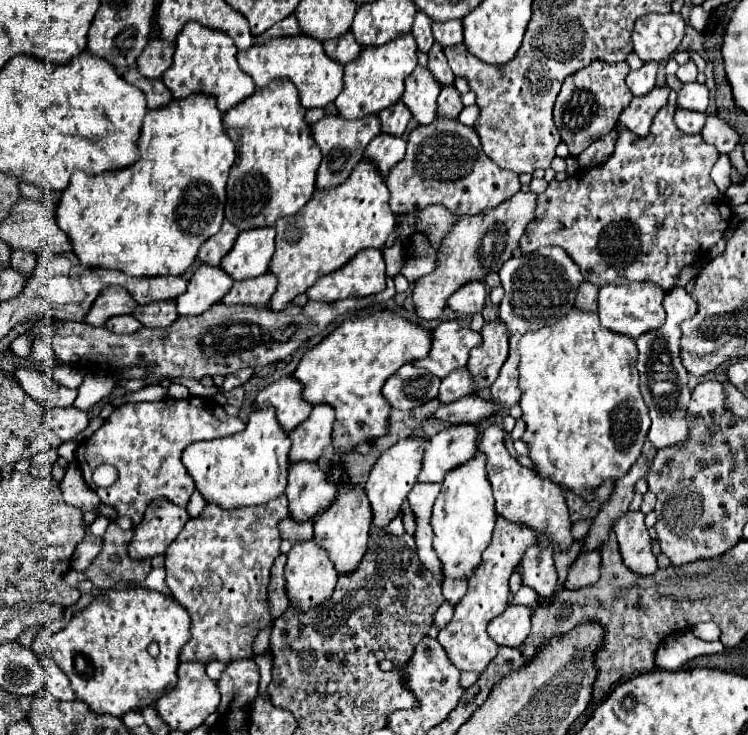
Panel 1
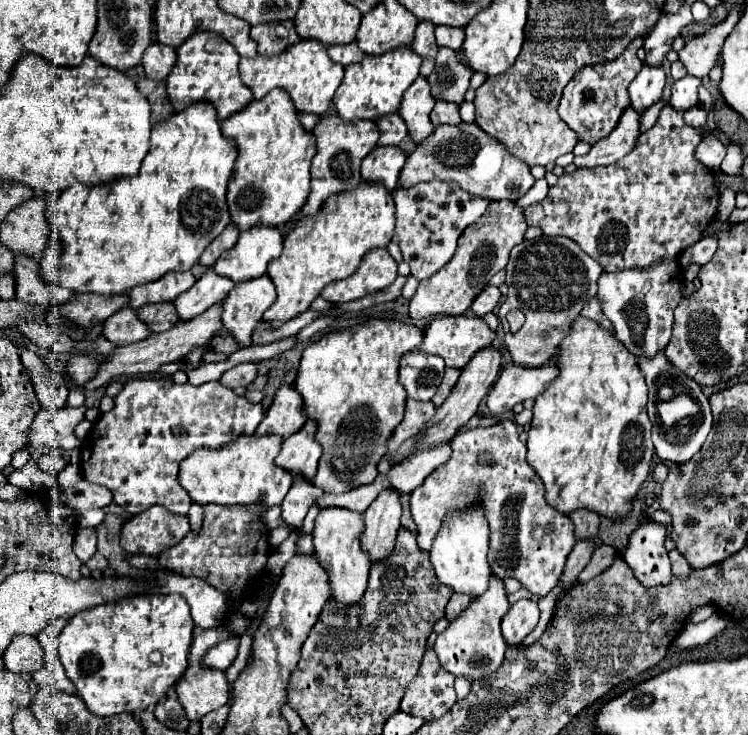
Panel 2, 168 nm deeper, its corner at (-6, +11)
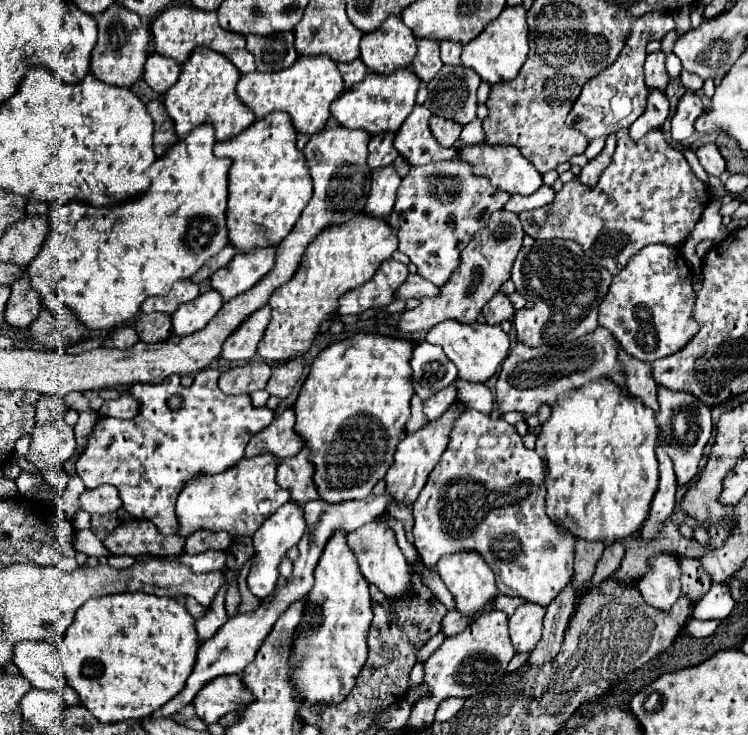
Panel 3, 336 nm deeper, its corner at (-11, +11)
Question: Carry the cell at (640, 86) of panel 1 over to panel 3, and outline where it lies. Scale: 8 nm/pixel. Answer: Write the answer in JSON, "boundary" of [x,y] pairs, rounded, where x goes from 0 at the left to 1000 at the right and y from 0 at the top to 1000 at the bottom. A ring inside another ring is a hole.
{"boundary":[[[869,122],[866,144],[864,144],[861,155],[842,171],[840,182],[845,185],[845,190],[856,190],[872,174],[885,174],[890,161],[893,161],[893,136],[890,136],[890,131],[880,122]]]}

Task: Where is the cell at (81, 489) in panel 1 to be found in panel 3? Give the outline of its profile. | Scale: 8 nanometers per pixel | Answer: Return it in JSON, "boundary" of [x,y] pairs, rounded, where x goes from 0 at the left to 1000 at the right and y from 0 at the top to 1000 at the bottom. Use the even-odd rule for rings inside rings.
{"boundary":[[[139,659],[126,667],[115,667],[107,675],[107,683],[110,683],[110,694],[115,694],[118,699],[147,699],[163,688],[155,664],[150,664],[147,659]]]}

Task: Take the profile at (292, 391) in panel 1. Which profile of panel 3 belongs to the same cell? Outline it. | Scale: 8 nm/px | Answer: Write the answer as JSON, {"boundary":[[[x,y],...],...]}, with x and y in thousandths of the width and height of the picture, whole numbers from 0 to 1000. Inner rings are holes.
{"boundary":[[[385,555],[380,563],[369,566],[366,574],[353,582],[353,588],[342,590],[326,615],[329,623],[345,618],[364,618],[372,626],[382,626],[396,620],[404,612],[404,596],[393,588],[393,558]]]}

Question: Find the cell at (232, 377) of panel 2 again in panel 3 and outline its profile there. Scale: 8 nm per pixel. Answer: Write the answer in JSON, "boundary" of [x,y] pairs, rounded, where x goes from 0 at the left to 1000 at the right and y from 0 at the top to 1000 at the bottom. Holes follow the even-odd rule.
{"boundary":[[[334,490],[324,498],[313,498],[313,501],[305,501],[302,506],[294,509],[294,528],[297,533],[302,536],[337,536],[340,531],[350,531],[356,525],[361,514],[361,498],[353,493],[353,490]]]}

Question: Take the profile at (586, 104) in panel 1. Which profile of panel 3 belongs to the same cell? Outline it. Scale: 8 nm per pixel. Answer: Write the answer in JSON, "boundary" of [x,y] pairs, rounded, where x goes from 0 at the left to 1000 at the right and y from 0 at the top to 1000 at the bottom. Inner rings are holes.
{"boundary":[[[869,16],[866,22],[850,27],[840,49],[840,57],[834,60],[824,84],[816,93],[810,93],[805,101],[799,101],[797,106],[781,114],[770,141],[765,144],[757,161],[757,169],[778,180],[786,190],[816,185],[832,174],[840,174],[861,152],[861,141],[866,133],[866,120],[861,114],[861,98],[858,98],[864,82],[864,60],[869,54],[885,54],[901,38],[904,33],[898,16]]]}

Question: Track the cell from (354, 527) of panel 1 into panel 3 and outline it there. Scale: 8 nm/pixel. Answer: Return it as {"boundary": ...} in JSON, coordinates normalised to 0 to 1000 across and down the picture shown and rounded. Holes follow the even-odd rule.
{"boundary":[[[449,724],[439,735],[433,754],[420,776],[420,797],[409,811],[404,844],[396,852],[396,865],[390,868],[390,933],[396,933],[396,952],[412,961],[452,958],[457,955],[476,931],[476,920],[492,895],[492,854],[497,846],[492,792],[476,773],[479,765],[463,740],[463,727]]]}

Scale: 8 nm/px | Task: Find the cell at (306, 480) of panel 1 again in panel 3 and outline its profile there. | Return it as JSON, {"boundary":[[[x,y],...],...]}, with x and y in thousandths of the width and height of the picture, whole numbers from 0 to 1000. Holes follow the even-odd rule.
{"boundary":[[[382,683],[374,694],[369,694],[364,702],[358,702],[358,707],[353,707],[353,713],[337,729],[342,754],[340,754],[340,767],[332,778],[329,792],[332,792],[332,803],[342,811],[345,819],[350,819],[366,803],[366,797],[372,792],[372,784],[374,784],[372,767],[382,756],[385,746],[398,740],[398,735],[406,727],[406,718],[409,718],[409,710],[406,710],[406,702],[404,702],[404,688],[393,686],[393,683]]]}

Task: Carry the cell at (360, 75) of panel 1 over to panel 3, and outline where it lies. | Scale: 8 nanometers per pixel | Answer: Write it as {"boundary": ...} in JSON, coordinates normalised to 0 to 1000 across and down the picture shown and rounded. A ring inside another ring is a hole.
{"boundary":[[[537,93],[535,98],[527,98],[521,103],[505,103],[492,98],[489,106],[463,122],[444,144],[441,152],[460,174],[481,174],[489,177],[495,185],[503,185],[508,180],[532,180],[543,158],[548,158],[559,125],[559,103],[551,101],[548,93]]]}

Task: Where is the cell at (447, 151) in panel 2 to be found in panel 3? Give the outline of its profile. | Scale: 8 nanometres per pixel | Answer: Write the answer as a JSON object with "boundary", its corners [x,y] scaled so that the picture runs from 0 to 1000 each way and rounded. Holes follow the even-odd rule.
{"boundary":[[[636,196],[636,199],[620,199],[615,201],[612,218],[623,218],[631,223],[634,234],[639,239],[650,239],[655,242],[658,253],[666,259],[674,259],[679,264],[698,264],[698,267],[709,267],[714,264],[722,253],[725,253],[725,237],[717,234],[717,229],[711,229],[711,223],[706,223],[706,218],[695,210],[695,204],[690,199],[655,199],[655,196]]]}

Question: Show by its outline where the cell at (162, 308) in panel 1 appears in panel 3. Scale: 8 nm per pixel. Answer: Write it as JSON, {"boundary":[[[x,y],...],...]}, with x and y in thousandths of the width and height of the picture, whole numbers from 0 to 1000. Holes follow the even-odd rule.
{"boundary":[[[203,424],[203,427],[190,427],[182,441],[179,441],[184,457],[190,465],[206,468],[214,463],[222,463],[230,454],[230,438],[225,427]]]}

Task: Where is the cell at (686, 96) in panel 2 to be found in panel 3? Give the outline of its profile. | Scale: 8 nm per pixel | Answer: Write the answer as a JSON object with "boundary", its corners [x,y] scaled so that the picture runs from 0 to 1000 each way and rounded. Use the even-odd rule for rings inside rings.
{"boundary":[[[920,122],[917,131],[912,131],[906,150],[898,161],[898,190],[914,193],[917,188],[922,188],[928,180],[928,166],[939,152],[941,152],[939,136],[928,125]]]}

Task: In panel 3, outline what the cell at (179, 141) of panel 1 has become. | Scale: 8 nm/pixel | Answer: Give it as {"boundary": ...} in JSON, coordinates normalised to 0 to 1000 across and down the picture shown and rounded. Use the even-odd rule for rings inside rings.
{"boundary":[[[270,169],[267,174],[257,177],[249,190],[233,196],[230,201],[225,201],[222,212],[209,218],[198,237],[201,237],[201,245],[203,245],[203,253],[195,264],[184,267],[182,272],[171,272],[166,278],[155,278],[155,280],[147,280],[147,283],[123,283],[118,278],[110,278],[110,275],[91,275],[74,282],[68,282],[64,288],[64,297],[67,299],[67,318],[64,324],[59,327],[56,332],[56,340],[53,346],[43,354],[40,362],[35,365],[35,373],[40,378],[40,386],[43,392],[53,400],[53,408],[56,408],[56,416],[61,422],[72,422],[78,424],[80,419],[91,419],[94,424],[99,424],[99,430],[120,449],[142,449],[142,446],[152,446],[168,435],[174,435],[190,416],[190,411],[201,403],[222,403],[227,395],[230,395],[230,386],[238,384],[238,381],[249,381],[254,376],[259,376],[286,346],[291,346],[302,332],[305,332],[305,313],[302,313],[302,267],[305,267],[305,229],[310,223],[310,218],[305,215],[289,215],[283,210],[283,201],[286,201],[289,190],[286,190],[286,174],[278,171],[278,169]]]}

